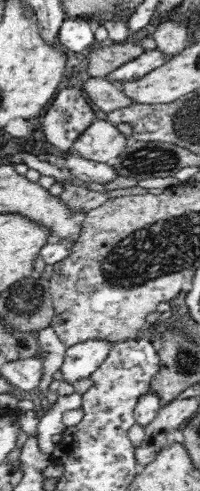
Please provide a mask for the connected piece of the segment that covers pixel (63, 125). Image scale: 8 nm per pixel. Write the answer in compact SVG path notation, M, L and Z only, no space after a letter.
M79 88L62 89L57 92L57 97L53 98L49 109L39 116L47 141L63 152L72 152L76 137L95 121L95 112L87 104L81 92Z

